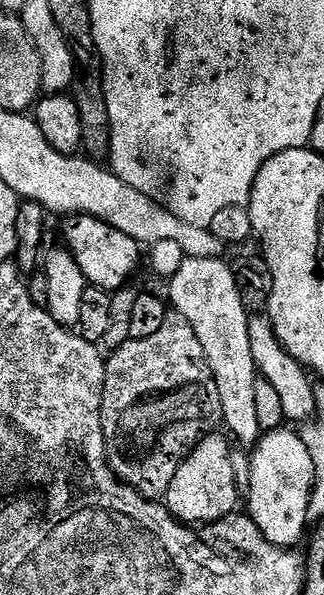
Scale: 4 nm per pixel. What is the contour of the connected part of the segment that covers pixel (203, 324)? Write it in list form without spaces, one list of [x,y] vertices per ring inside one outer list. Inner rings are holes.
[[[186,257],[174,277],[169,278],[168,301],[180,315],[192,323],[196,339],[206,352],[220,391],[220,407],[225,428],[230,428],[242,445],[257,446],[263,431],[256,419],[257,369],[252,359],[252,343],[248,337],[251,314],[245,309],[238,290],[235,270],[216,257]]]

